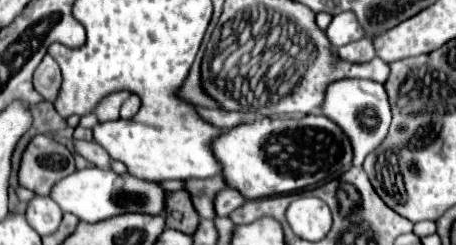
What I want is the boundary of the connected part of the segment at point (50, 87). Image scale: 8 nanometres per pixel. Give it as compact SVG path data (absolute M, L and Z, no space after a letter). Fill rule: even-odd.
M45 55L43 61L39 63L39 67L35 69L33 87L43 99L55 101L59 87L61 87L61 71L59 71L59 65L55 63L55 59L51 55Z

